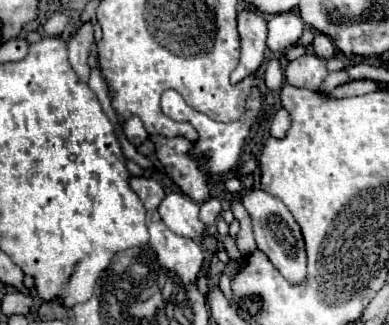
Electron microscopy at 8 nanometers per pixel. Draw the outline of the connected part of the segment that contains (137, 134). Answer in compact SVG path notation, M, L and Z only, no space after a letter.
M132 116L132 118L124 120L124 122L122 122L122 128L124 128L126 138L128 138L134 146L140 146L140 144L148 138L148 132L144 130L144 126L142 126L142 122L140 122L138 116Z

